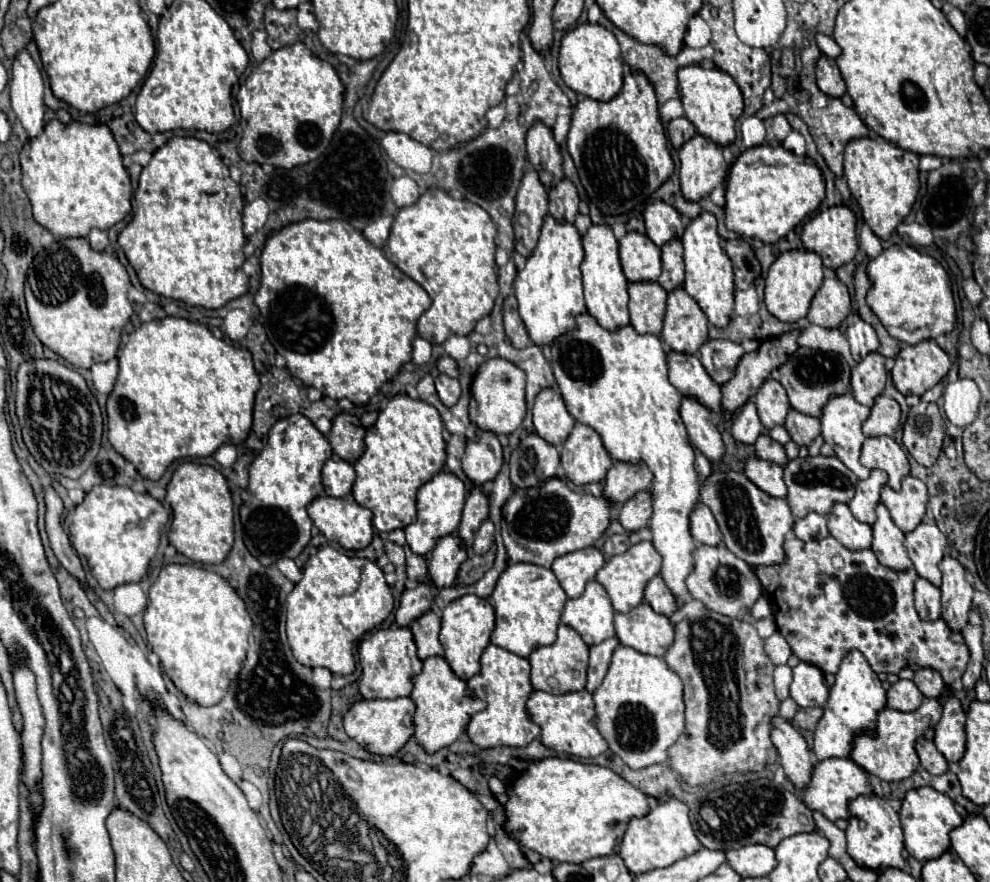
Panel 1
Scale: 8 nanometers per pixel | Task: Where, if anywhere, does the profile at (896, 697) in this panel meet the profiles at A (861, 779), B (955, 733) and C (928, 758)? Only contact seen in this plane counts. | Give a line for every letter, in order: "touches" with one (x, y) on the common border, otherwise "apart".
A: apart
B: apart
C: apart

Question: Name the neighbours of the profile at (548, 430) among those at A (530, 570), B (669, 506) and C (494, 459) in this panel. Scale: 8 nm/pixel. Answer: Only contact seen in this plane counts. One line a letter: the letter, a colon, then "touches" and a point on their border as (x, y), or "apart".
A: apart
B: touches (565, 404)
C: apart

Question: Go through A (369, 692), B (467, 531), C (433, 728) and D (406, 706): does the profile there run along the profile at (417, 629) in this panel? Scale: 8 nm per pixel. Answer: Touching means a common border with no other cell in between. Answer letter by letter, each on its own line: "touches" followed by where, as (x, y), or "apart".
A: touches (415, 644)
B: apart
C: touches (431, 656)
D: apart

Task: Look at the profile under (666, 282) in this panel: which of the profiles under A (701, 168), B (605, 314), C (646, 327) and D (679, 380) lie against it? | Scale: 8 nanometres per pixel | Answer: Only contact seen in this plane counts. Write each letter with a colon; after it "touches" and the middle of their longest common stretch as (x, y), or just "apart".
A: apart
B: apart
C: touches (661, 286)
D: apart

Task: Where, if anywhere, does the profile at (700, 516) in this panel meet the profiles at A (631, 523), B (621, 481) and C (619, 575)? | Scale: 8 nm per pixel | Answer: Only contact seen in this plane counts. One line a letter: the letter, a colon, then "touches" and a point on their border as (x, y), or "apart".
A: apart
B: apart
C: apart

